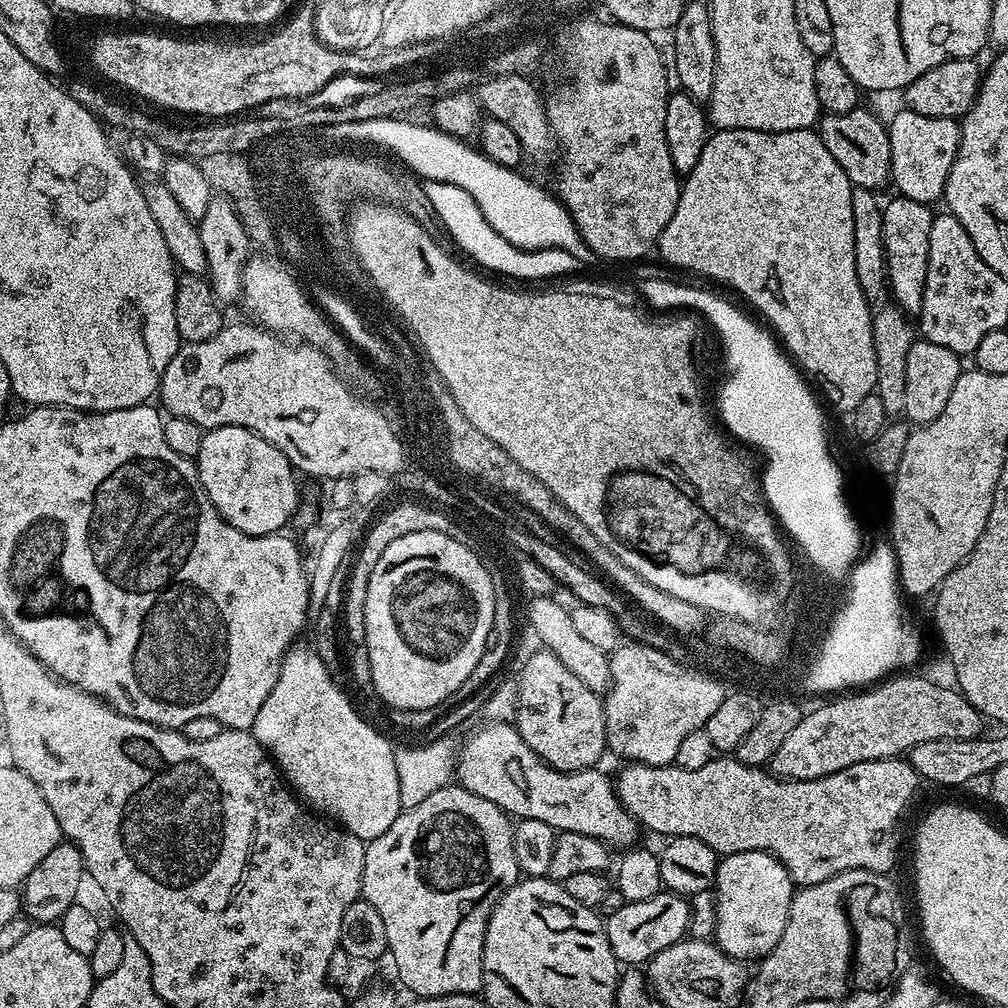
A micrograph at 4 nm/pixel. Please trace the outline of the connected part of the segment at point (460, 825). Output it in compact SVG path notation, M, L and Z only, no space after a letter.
M445 786L434 790L434 794L430 794L424 801L418 802L418 806L403 809L400 817L394 822L394 826L390 826L390 830L386 830L386 834L367 841L364 849L360 895L363 900L370 902L370 906L374 906L374 910L378 910L382 923L386 925L388 952L390 957L392 956L393 962L396 963L396 972L400 975L401 982L410 991L416 992L412 994L417 997L470 996L483 989L485 974L484 939L486 938L486 926L492 913L492 907L498 903L505 890L515 886L517 880L521 879L522 876L518 866L518 858L514 858L513 827L514 824L509 813L503 812L494 802L459 786Z

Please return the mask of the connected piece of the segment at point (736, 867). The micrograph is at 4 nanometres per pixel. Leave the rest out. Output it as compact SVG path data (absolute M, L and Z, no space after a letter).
M735 852L716 865L715 943L734 960L749 962L755 956L775 953L778 938L786 930L793 904L794 881L784 864L769 852Z

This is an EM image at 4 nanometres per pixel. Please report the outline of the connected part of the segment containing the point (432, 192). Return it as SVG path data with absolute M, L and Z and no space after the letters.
M427 181L423 185L429 209L436 214L455 242L482 267L518 280L546 280L566 276L583 269L578 258L571 257L560 248L540 248L526 251L506 242L504 238L486 221L481 208L466 190L453 183Z

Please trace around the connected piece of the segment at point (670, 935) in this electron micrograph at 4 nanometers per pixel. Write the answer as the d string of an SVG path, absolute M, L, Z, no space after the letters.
M667 890L654 898L646 898L646 902L626 903L622 909L607 916L604 926L617 961L624 966L647 965L662 950L685 939L689 913L689 901Z

